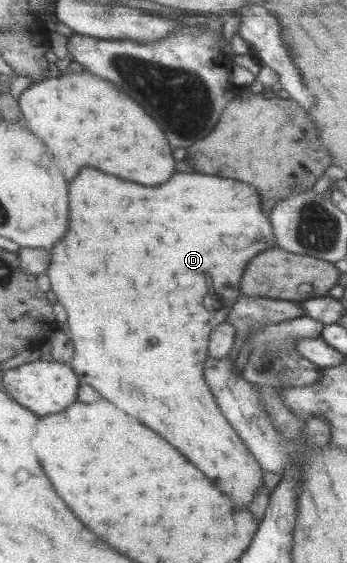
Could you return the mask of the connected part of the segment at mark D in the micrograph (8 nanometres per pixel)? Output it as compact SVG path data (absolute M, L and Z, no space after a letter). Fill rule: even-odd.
M83 167L75 175L75 179L69 183L69 225L67 225L67 233L65 233L65 237L61 237L61 241L55 243L55 247L50 247L50 264L44 271L44 274L47 275L50 281L50 290L56 296L56 301L67 312L66 321L68 322L69 337L71 338L74 351L68 364L77 376L79 383L95 387L95 391L99 391L99 395L105 397L109 403L117 405L117 409L129 413L139 423L143 423L145 427L149 427L151 431L161 435L167 443L171 443L189 463L195 461L193 465L223 495L227 495L227 499L233 503L235 509L243 509L260 490L260 487L263 485L263 478L261 478L262 469L253 459L247 446L229 425L225 416L220 412L210 389L205 383L203 364L204 359L208 356L208 339L211 330L225 321L229 309L241 295L239 287L237 287L237 277L241 277L245 263L253 255L257 255L259 251L275 247L276 245L273 233L271 233L269 218L259 209L259 199L260 197L255 187L241 183L241 181L235 181L235 179L225 179L225 177L211 177L211 175L196 172L175 172L174 175L171 175L171 179L167 179L167 183L159 183L155 187L143 187L139 183L127 183L127 181L115 179L111 175L103 175L101 171L95 171L91 167ZM223 237L233 237L233 239L239 237L239 243L223 243ZM221 269L223 269L223 277L227 279L227 283L223 285L223 293L221 293L221 283L217 283ZM173 303L175 303L175 309L183 307L183 311L191 311L191 313L155 313L155 311L169 311L173 307Z

